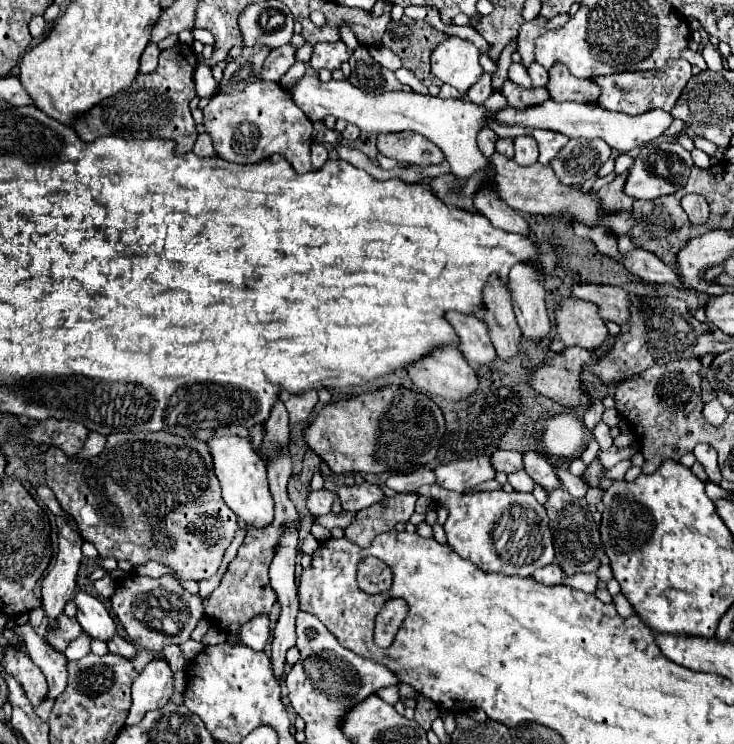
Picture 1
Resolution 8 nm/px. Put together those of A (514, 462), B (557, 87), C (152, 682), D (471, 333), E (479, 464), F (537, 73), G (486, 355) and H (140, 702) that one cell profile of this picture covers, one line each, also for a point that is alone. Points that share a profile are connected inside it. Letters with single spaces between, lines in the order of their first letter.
A
B
C H
D G
E
F

